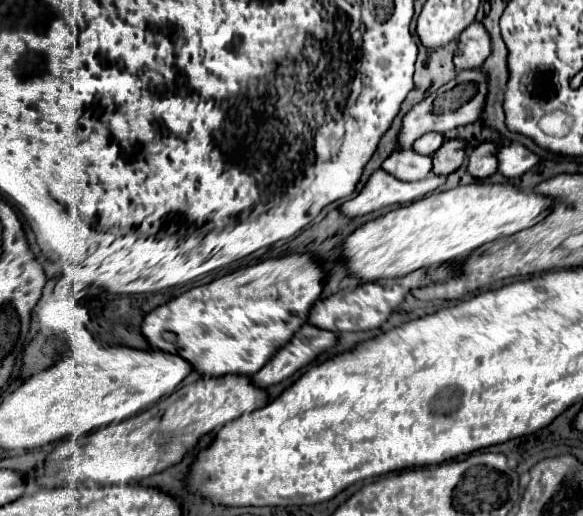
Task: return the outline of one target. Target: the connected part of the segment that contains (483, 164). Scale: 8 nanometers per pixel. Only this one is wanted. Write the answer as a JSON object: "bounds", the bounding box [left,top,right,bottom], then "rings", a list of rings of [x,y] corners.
{"bounds":[466,143,498,179],"rings":[[[482,143],[468,157],[466,171],[474,179],[486,179],[492,173],[496,173],[496,165],[498,165],[498,161],[496,161],[496,145],[494,143]]]}

